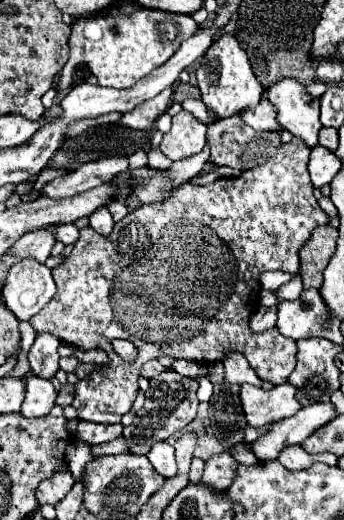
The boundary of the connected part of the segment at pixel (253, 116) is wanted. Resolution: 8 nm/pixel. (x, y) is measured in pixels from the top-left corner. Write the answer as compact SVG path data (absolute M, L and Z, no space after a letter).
M262 98L254 108L248 108L244 112L240 112L242 120L252 126L258 132L266 132L266 130L280 130L280 124L276 124L276 116L274 116L274 108L270 106L270 102L266 98Z

